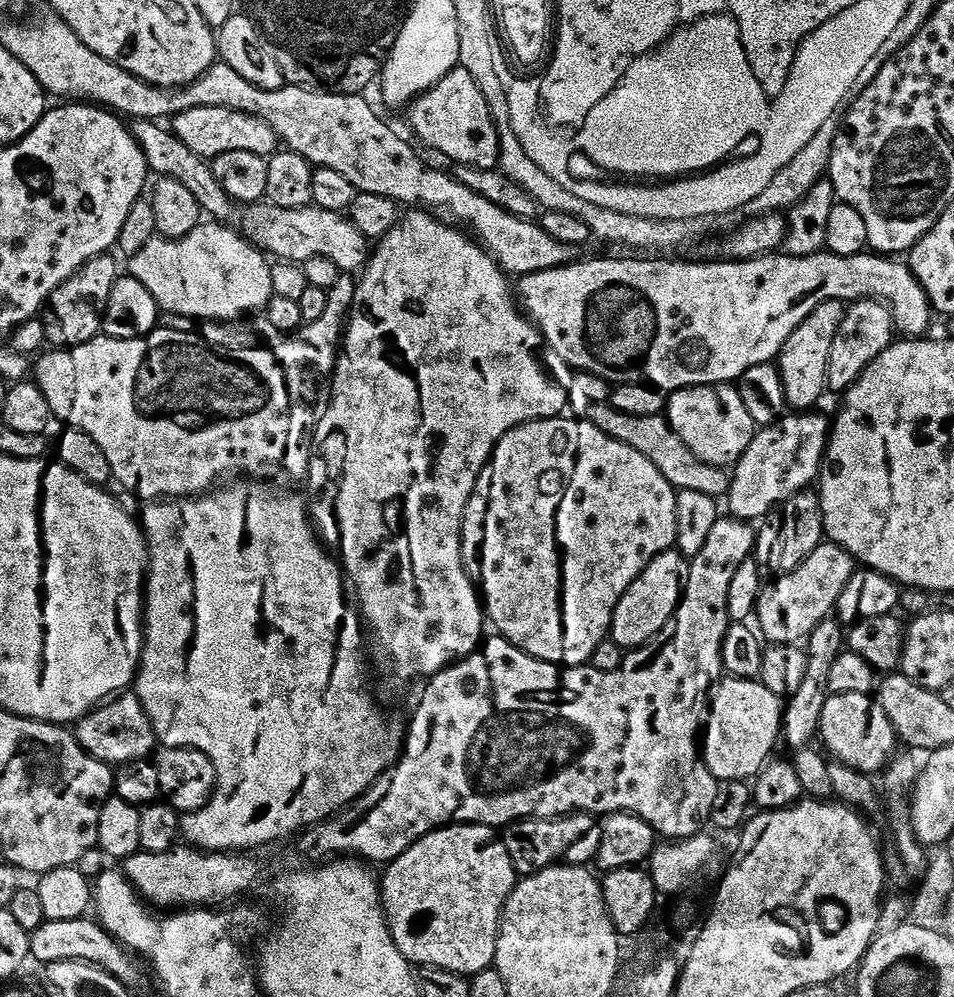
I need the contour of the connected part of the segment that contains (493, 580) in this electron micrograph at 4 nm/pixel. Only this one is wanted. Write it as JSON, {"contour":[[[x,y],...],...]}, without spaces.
{"contour":[[[586,418],[580,420],[531,420],[528,424],[520,424],[512,428],[496,444],[492,456],[480,471],[479,478],[472,491],[470,502],[464,511],[464,521],[460,523],[460,553],[464,559],[464,568],[468,576],[478,585],[482,593],[482,603],[487,619],[497,633],[504,639],[518,646],[526,654],[539,660],[561,666],[584,666],[606,640],[612,627],[612,611],[618,606],[622,594],[650,566],[658,554],[669,551],[676,542],[676,498],[677,489],[638,450],[602,434],[598,426],[594,426]]]}

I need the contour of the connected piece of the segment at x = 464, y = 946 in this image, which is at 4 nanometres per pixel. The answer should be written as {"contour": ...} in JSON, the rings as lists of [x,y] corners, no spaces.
{"contour":[[[450,824],[446,828],[436,828],[430,834],[426,834],[414,846],[410,846],[400,855],[397,860],[392,861],[383,869],[382,876],[382,903],[384,905],[384,916],[388,920],[388,929],[398,946],[398,950],[407,958],[409,964],[413,966],[423,966],[425,968],[441,968],[450,970],[459,976],[473,977],[482,970],[493,967],[496,963],[496,943],[500,933],[500,915],[504,912],[504,903],[508,900],[508,895],[516,888],[518,879],[517,861],[513,860],[507,843],[503,839],[496,837],[497,829],[487,824]]]}

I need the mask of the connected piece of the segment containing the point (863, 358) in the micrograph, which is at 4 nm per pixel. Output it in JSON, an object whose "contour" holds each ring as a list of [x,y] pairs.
{"contour":[[[861,298],[847,305],[846,315],[842,318],[842,326],[838,328],[838,334],[834,338],[834,346],[830,348],[830,362],[826,366],[826,378],[828,380],[826,388],[829,393],[847,393],[853,382],[866,370],[866,366],[870,366],[870,362],[874,362],[874,358],[878,358],[878,354],[882,354],[882,350],[886,350],[894,343],[893,337],[888,337],[888,328],[890,332],[890,325],[893,320],[892,309],[889,305],[878,300]]]}

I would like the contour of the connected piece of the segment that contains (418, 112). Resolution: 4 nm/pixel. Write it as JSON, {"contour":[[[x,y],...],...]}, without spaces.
{"contour":[[[458,66],[430,91],[416,97],[410,105],[412,128],[422,143],[457,160],[460,166],[495,169],[500,164],[500,132],[492,121],[488,100],[472,74],[469,69]]]}

